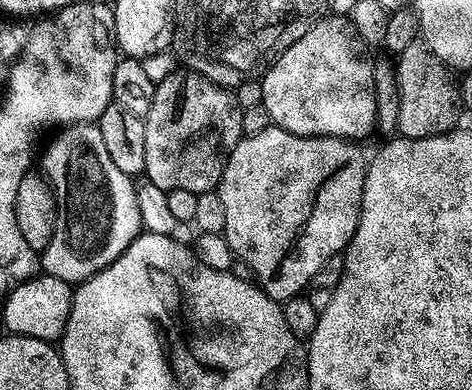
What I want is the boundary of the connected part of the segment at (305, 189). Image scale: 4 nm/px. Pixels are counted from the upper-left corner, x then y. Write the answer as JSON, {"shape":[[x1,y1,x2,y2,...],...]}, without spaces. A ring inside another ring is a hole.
{"shape":[[270,124,269,128,259,131,259,135,242,136,240,143,231,151,215,190,219,199,223,199,223,211,227,214,223,236,231,247,234,258,247,263,256,284,271,299,284,303,304,294,305,288,312,283,313,276,324,265,330,264,355,235,355,227,361,214,367,168,367,157,361,154,361,147,344,137,304,137],[345,163,353,163,353,205,333,205,331,223,327,221,327,253,319,253,323,251,323,243,321,247,317,243,315,257,311,257,313,253,301,253,309,255,301,257,301,273,281,273,285,271,281,253,275,253,273,247,267,249,267,245,275,245,271,241,273,233,275,237,285,235,285,217,289,213,287,209,293,209,293,205,309,205,309,195,319,195,321,189,331,181,327,175,335,167,339,169],[261,263,271,263,271,267,263,265,263,269,271,271,261,271]]}

